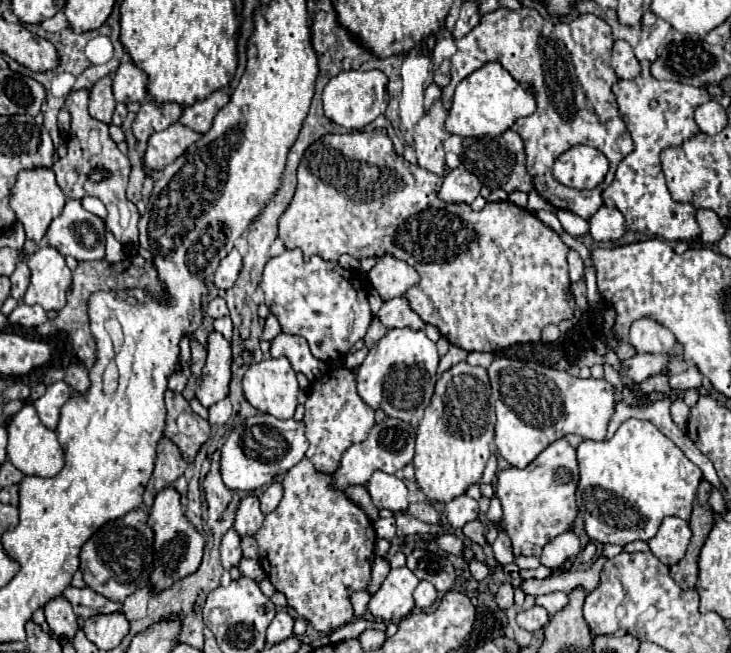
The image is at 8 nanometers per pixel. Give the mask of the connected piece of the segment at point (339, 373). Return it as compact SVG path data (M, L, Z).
M348 368L330 370L318 380L314 380L304 408L306 408L304 414L306 438L310 442L310 448L306 450L306 458L314 464L318 472L324 474L332 474L334 466L338 466L338 458L342 456L342 450L350 448L356 442L366 440L370 426L374 426L374 410L370 410L370 406L366 406L358 398L354 370Z

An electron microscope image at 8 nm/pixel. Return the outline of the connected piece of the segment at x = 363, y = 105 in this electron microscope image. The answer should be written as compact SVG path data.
M348 70L332 78L322 94L324 100L324 114L330 118L334 124L340 124L348 130L362 130L370 122L374 122L380 114L386 112L388 108L388 78L380 70L368 70L368 72L358 72L358 70Z

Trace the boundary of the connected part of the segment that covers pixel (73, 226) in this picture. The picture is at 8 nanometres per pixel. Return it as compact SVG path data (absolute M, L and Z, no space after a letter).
M68 200L64 212L52 220L46 232L46 240L52 248L56 248L64 256L74 256L76 260L98 260L104 258L104 222L84 210L80 200Z

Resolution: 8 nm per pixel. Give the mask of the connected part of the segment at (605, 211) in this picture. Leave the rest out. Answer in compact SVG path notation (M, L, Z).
M602 206L594 218L590 218L590 236L596 242L616 242L626 234L626 220L618 208Z

